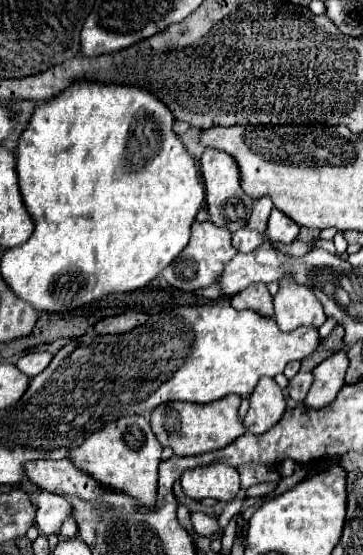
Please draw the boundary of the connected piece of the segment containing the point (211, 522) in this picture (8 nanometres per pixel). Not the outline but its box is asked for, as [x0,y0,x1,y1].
[191,513,219,537]

